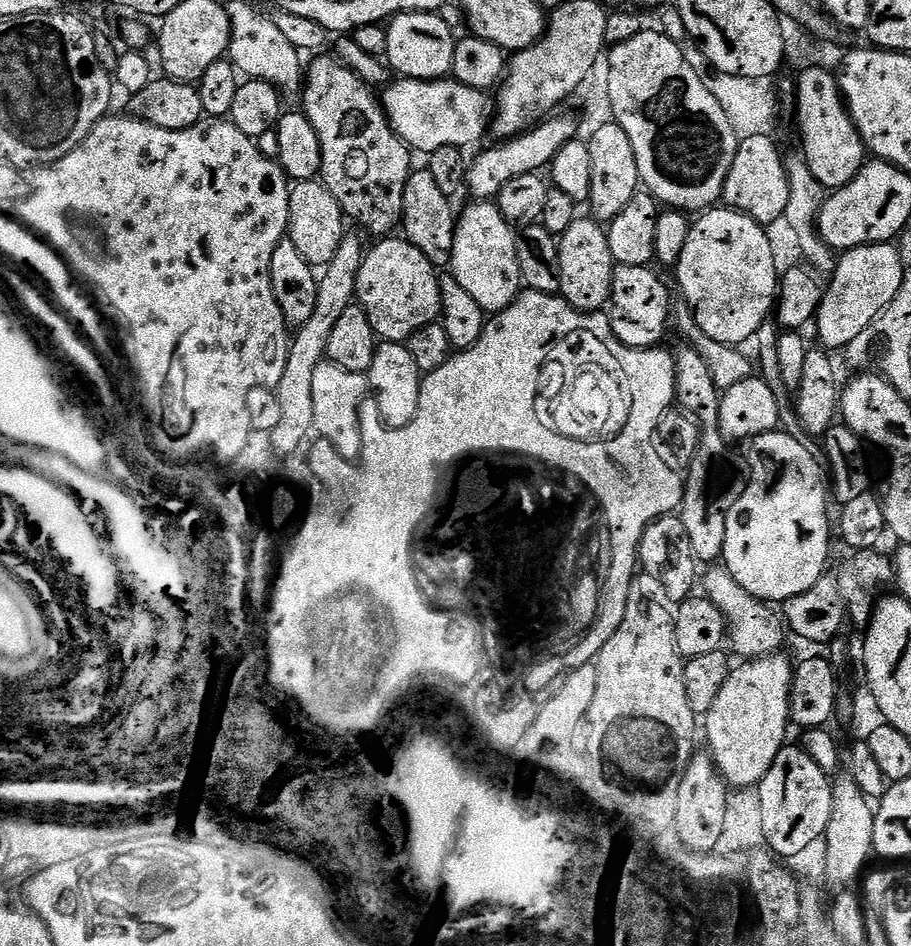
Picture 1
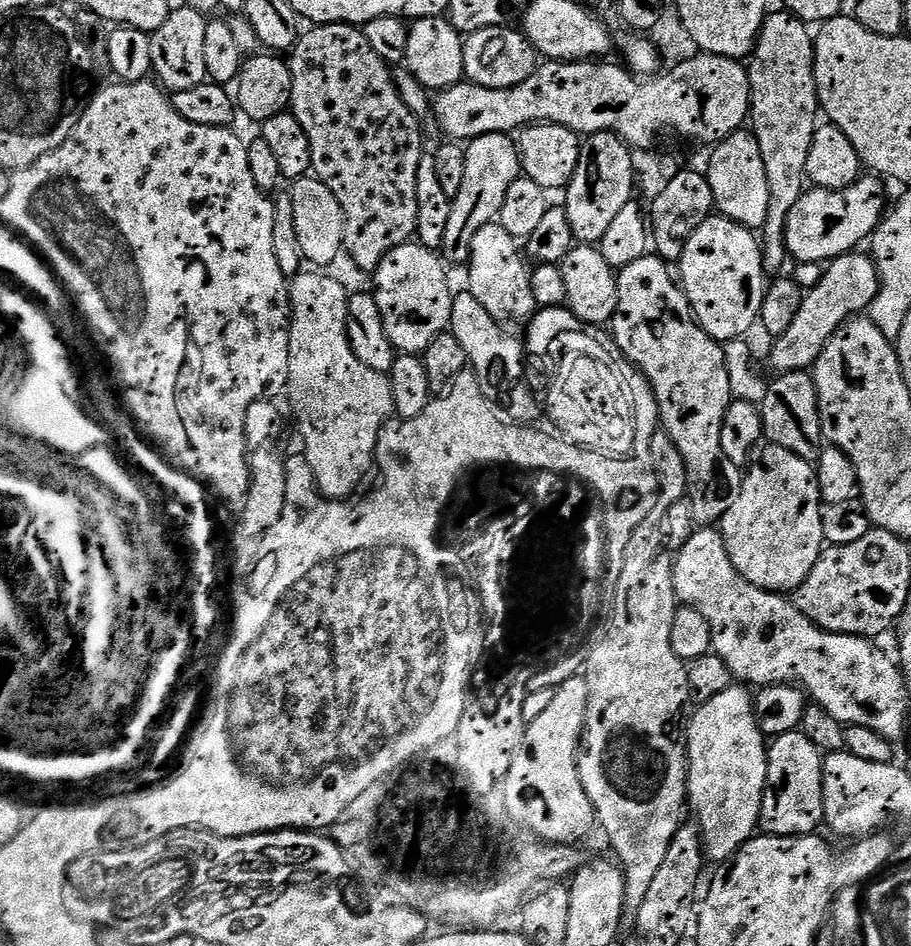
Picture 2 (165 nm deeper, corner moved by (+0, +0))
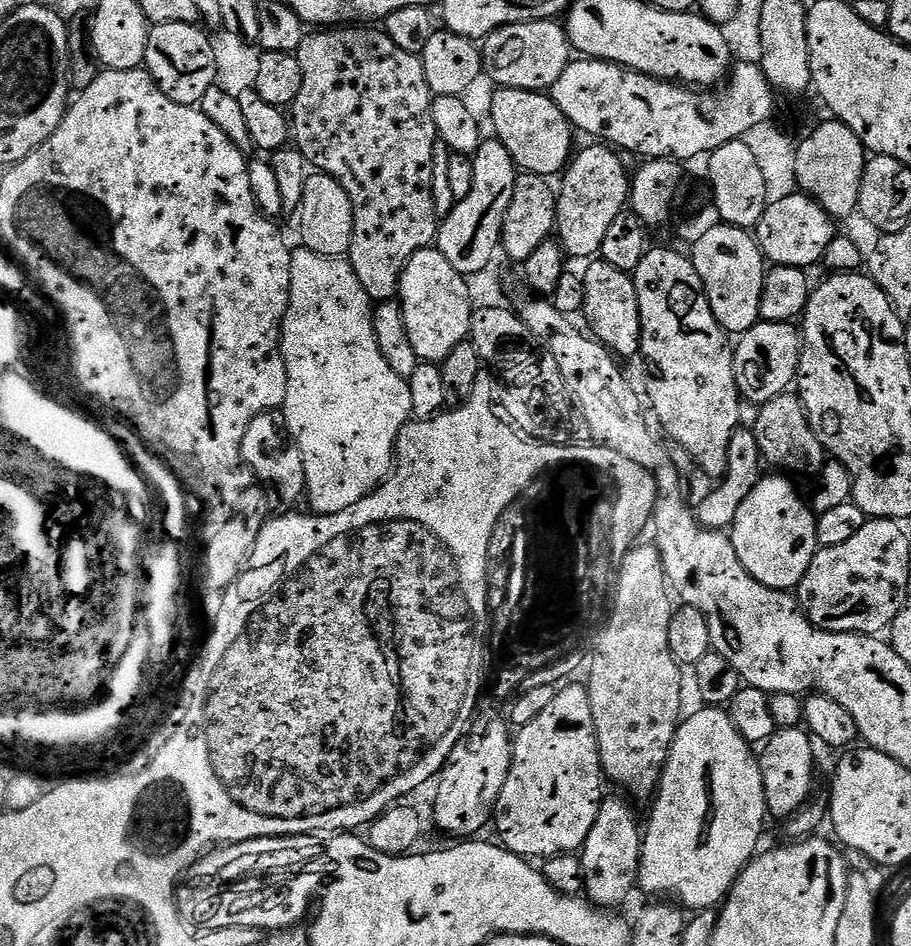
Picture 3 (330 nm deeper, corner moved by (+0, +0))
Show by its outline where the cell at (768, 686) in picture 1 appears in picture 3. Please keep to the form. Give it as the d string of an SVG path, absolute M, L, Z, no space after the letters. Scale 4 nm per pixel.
M704 706L699 710L701 712L694 713L689 720L688 717L681 719L680 726L676 729L676 736L672 739L672 745L668 751L668 760L664 763L660 774L660 783L654 793L656 805L653 806L652 813L648 816L648 824L646 820L642 828L640 879L638 881L639 891L649 892L652 898L671 898L683 905L685 909L692 908L691 910L715 909L717 906L723 905L728 891L732 889L744 867L751 862L753 856L757 855L758 849L761 847L761 845L759 846L760 835L764 832L764 818L766 819L769 815L757 753L753 751L748 741L742 738L742 734L738 734L734 722L723 707Z

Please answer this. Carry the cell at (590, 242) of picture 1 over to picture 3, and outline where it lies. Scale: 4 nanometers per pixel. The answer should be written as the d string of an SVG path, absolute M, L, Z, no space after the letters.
M596 258L584 272L582 287L584 307L582 316L588 319L591 335L609 352L617 357L636 356L640 350L640 307L636 293L636 281L629 273L623 272L607 261Z

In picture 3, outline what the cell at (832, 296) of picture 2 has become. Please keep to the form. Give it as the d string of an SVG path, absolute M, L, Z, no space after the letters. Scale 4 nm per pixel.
M765 320L755 324L737 340L740 341L735 341L732 353L734 378L741 397L747 403L762 406L776 396L785 395L793 387L801 352L801 333L795 323L779 324Z

